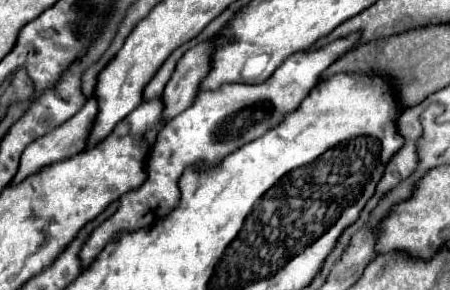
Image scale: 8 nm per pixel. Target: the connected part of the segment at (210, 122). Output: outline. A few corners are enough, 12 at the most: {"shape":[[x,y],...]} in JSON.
{"shape":[[358,38],[292,54],[262,84],[200,92],[158,134],[148,180],[80,252],[178,204],[184,168],[216,166],[294,110]]}

